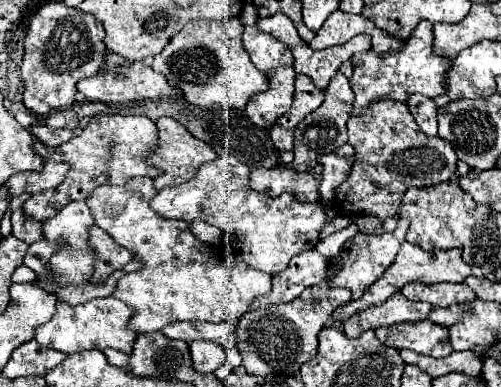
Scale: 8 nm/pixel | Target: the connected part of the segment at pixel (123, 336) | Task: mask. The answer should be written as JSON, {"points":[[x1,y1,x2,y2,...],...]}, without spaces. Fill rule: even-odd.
{"points":[[109,295,103,299,93,299,83,305,67,305,63,301,57,301,55,315,41,327,35,329,35,341,43,347,61,351,61,353,77,353,85,349,117,349,123,353,131,353,135,343,135,333,127,329,129,319,133,317,133,309,129,309,123,301]]}

